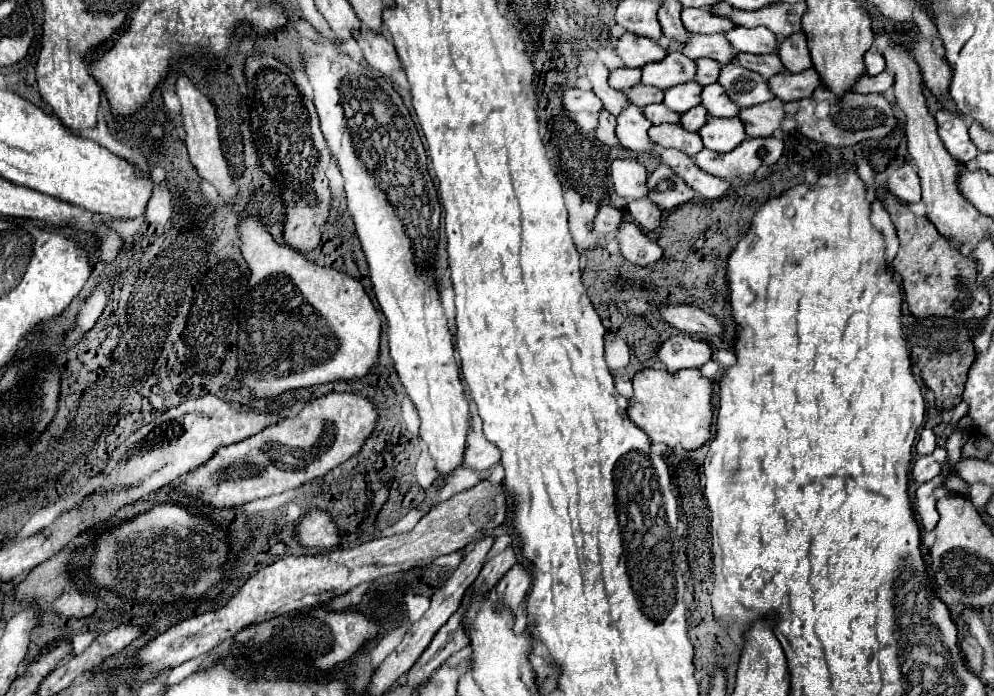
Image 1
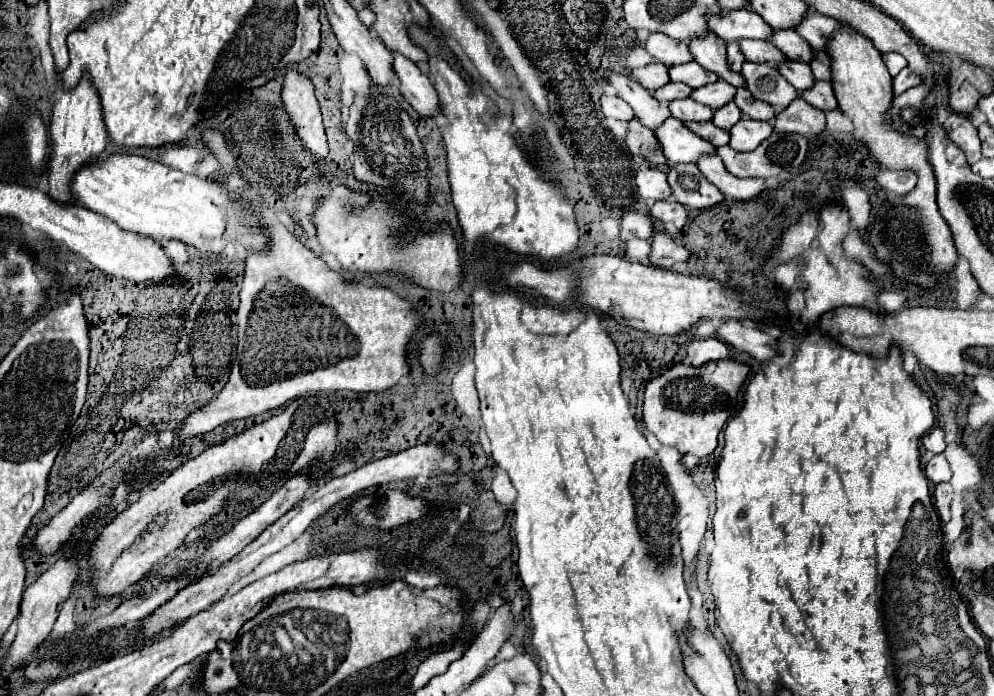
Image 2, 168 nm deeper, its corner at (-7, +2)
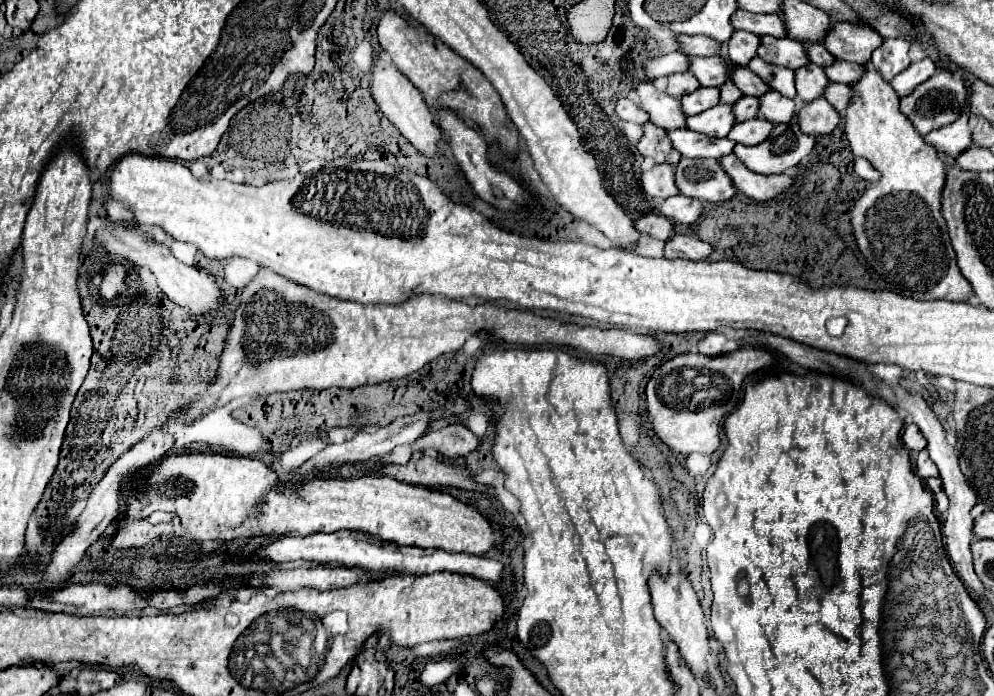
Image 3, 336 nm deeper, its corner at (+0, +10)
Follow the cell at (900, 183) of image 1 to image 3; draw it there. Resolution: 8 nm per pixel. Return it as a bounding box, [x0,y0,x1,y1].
[854,157,880,181]

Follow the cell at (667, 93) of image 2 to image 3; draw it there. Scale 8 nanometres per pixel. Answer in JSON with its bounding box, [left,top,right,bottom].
[666,73,700,97]

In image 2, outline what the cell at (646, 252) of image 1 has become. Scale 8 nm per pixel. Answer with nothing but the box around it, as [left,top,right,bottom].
[649,231,691,269]

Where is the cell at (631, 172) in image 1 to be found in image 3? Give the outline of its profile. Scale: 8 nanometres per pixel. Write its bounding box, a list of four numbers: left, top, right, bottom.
[642,165,676,197]

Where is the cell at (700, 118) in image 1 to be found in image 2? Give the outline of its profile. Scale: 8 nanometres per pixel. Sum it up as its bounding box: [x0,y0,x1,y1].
[713,103,743,129]

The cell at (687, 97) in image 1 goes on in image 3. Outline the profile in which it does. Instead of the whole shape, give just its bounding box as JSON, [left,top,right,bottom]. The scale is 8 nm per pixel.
[720,81,742,103]

